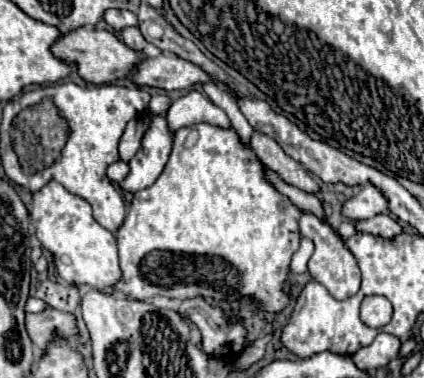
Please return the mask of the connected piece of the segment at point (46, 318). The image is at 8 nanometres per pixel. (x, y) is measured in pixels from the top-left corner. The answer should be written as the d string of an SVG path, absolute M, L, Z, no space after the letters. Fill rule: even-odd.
M46 308L40 314L26 314L26 326L28 326L28 336L32 338L32 344L40 350L52 338L54 330L60 330L60 334L66 336L68 340L74 340L76 336L74 316L54 308Z

